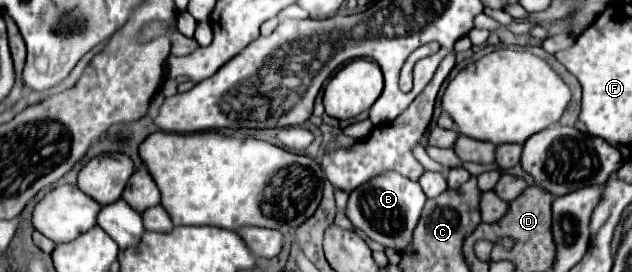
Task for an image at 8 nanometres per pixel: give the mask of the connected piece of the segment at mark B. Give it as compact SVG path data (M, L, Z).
M382 174L380 178L374 178L372 182L360 186L360 190L350 194L346 214L358 230L366 232L384 248L404 252L412 244L412 234L420 220L424 204L426 196L418 182L412 182L400 174Z

